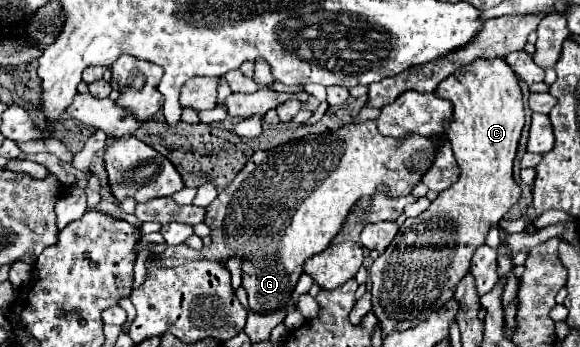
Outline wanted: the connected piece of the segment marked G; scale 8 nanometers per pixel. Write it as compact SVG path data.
M375 120L345 124L335 132L311 134L301 140L283 144L271 152L255 152L235 180L219 192L219 196L207 206L205 224L211 228L211 246L193 250L185 244L171 246L165 252L153 256L157 266L179 266L191 260L217 260L229 258L241 260L241 284L249 294L249 306L253 312L271 312L289 304L293 288L303 274L303 264L313 254L323 252L333 236L341 230L349 210L361 196L371 196L379 184L389 188L389 196L411 194L421 176L433 164L439 142L419 134L407 134L405 138L387 138L377 130Z

